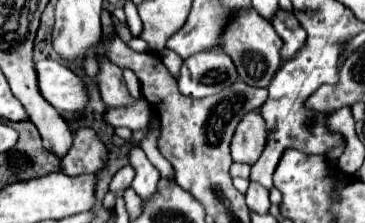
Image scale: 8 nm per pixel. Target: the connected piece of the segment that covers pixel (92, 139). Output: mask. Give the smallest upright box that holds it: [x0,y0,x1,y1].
[62,126,108,176]

